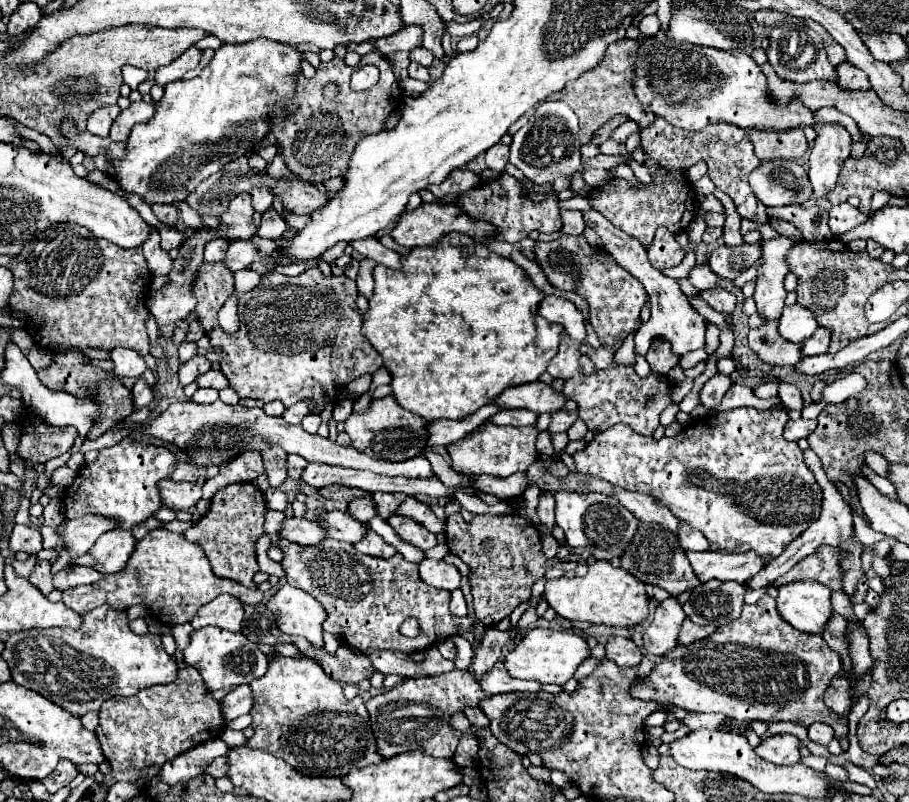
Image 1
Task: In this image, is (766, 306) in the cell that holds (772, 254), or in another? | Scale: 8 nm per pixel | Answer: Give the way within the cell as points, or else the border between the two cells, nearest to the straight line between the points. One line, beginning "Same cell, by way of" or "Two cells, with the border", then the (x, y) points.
Same cell, by way of (775, 282)

